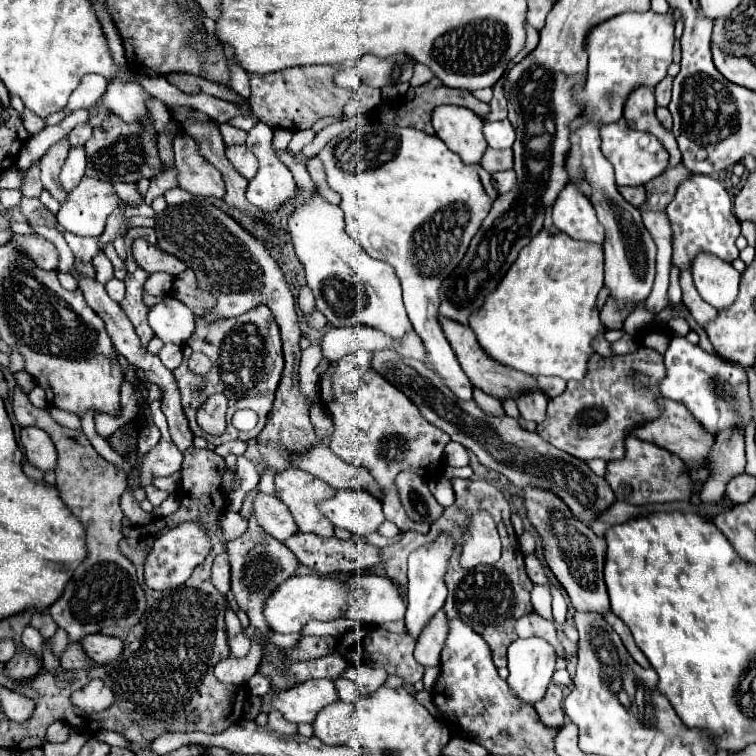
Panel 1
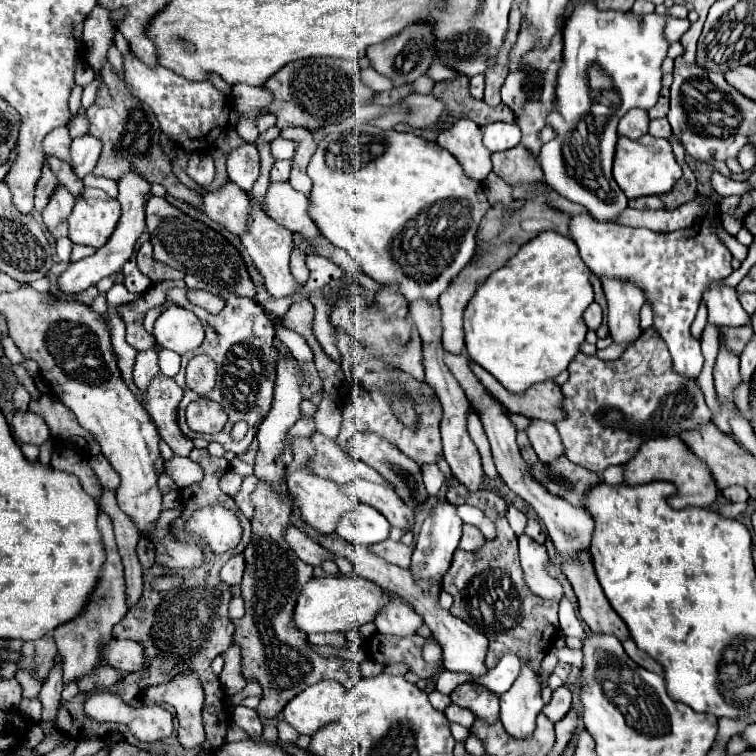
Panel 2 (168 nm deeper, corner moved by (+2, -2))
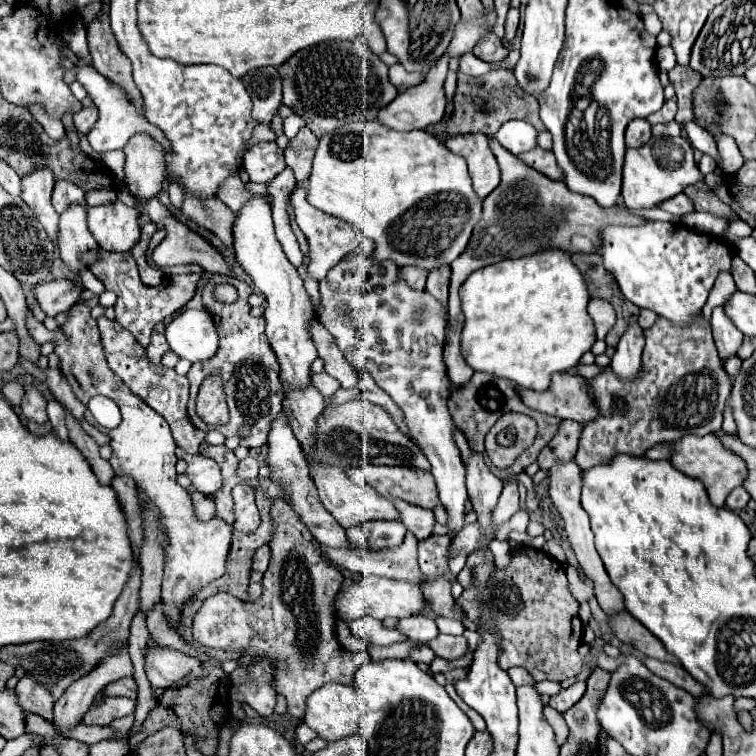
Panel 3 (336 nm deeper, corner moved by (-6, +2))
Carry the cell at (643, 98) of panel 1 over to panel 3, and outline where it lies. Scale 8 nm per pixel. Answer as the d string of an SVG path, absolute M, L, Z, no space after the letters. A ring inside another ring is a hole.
M636 119L630 121L626 127L626 145L628 147L640 147L644 143L648 143L648 139L652 137L652 125L646 119Z

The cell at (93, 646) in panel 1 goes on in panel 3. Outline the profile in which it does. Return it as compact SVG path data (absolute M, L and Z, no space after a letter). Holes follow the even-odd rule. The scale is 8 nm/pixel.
M148 647L146 675L154 687L180 687L186 679L202 673L200 661L170 647Z

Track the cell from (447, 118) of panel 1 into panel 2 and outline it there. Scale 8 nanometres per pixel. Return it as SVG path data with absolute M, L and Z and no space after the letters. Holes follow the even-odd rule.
M458 121L450 129L442 131L438 135L438 145L458 159L472 181L482 183L492 171L490 151L484 147L482 131L474 121Z

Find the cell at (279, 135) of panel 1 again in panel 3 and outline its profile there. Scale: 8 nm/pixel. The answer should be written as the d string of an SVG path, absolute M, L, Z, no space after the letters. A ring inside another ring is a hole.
M302 127L298 135L290 141L290 145L284 149L286 165L294 171L298 185L304 185L310 177L310 167L316 147L318 147L318 137L308 127Z

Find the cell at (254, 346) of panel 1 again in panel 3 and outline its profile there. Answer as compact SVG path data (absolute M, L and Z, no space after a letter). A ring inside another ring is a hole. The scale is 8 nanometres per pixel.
M212 275L204 281L202 305L214 317L216 331L220 335L220 347L218 347L214 357L210 357L208 361L192 365L190 371L188 371L188 379L192 383L190 401L188 401L188 415L194 413L194 399L196 399L196 393L202 385L202 381L208 377L208 373L218 371L220 377L222 377L222 387L224 387L228 407L230 407L230 421L228 421L228 425L222 425L222 427L216 427L216 429L222 435L232 437L232 435L238 433L238 427L244 423L244 425L250 427L250 437L242 439L240 443L248 449L258 449L258 447L266 445L270 421L280 413L284 393L282 393L282 383L278 379L278 359L272 353L272 347L268 345L266 333L264 333L264 325L266 325L264 317L252 317L250 315L250 303L248 303L250 295L252 295L252 287L248 283L236 279L236 277ZM220 281L232 283L238 289L238 301L236 303L222 305L222 303L216 303L212 299L212 287Z

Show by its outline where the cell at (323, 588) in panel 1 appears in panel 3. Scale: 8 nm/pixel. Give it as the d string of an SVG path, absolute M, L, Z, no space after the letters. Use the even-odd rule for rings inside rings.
M366 575L360 581L354 581L346 593L338 593L334 597L334 611L340 619L346 623L352 623L364 615L370 615L374 619L386 619L386 617L410 617L418 615L426 609L424 597L420 593L420 587L408 581L398 581L398 579L386 579L386 577L376 577L376 575Z

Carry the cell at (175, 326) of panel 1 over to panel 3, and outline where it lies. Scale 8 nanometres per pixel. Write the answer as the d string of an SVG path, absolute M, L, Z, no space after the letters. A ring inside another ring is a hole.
M186 309L166 325L170 349L192 363L212 357L218 349L218 333L206 309Z

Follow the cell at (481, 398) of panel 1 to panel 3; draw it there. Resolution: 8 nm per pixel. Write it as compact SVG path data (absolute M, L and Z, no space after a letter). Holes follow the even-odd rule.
M402 267L400 277L404 277L404 281L408 281L408 285L412 285L412 289L424 289L428 273L420 267Z

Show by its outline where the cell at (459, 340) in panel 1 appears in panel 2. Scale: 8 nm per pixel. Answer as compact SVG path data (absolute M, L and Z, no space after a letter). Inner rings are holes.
M470 361L472 373L480 379L480 383L488 389L492 397L496 397L510 413L520 413L528 419L540 419L548 423L558 423L566 419L562 409L562 389L554 381L542 381L532 385L526 393L514 395L508 393L486 369Z

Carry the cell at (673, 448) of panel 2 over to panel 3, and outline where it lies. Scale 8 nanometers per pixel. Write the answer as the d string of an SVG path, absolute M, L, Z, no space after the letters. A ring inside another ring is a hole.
M688 435L688 437L682 437L680 441L672 441L670 447L672 447L672 455L668 457L668 461L678 471L694 479L700 479L714 507L724 507L724 501L730 495L730 491L742 485L742 481L746 479L746 463L736 453L730 453L728 449L724 449L716 435L704 435L704 437Z

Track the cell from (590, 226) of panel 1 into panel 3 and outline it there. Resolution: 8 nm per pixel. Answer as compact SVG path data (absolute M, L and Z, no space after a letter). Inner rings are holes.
M648 221L644 225L606 225L600 229L600 255L604 259L606 271L614 275L620 285L620 291L628 301L632 301L640 309L650 309L660 317L666 317L676 327L688 327L694 323L698 313L702 311L708 293L714 287L716 277L722 271L730 271L732 267L732 247L724 243L716 235L708 235L696 229L690 229L682 223L662 223Z

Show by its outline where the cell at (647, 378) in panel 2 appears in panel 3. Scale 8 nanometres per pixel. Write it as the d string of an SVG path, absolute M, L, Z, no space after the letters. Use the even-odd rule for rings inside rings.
M658 317L656 323L646 329L642 369L634 381L616 379L616 373L604 367L588 385L600 415L582 427L574 457L580 469L610 463L622 453L642 457L650 447L690 433L718 433L722 427L722 411L730 395L730 377L716 353L712 331L702 317L686 329L678 329L668 319Z

